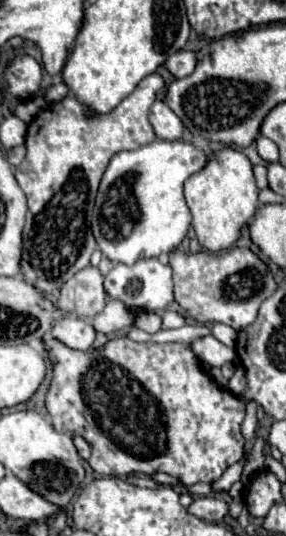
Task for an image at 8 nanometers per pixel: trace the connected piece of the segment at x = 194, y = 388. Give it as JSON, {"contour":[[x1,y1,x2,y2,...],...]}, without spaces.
{"contour":[[47,336,43,338,43,348,49,352,49,360,53,366,53,380,49,386,49,392,45,396,45,406,47,412,51,416,53,428,65,434,81,434,89,444,91,444,91,458,89,458,89,466,103,474,103,476,129,476,129,474,145,474,151,476,155,472,165,472,173,478,177,478,183,486,193,486,197,482,205,482,205,484,213,484,215,480,219,480,219,476,235,462,239,462,245,454,245,438,241,434,241,422,245,418,245,406,243,402,231,394,227,388,219,388,215,384,215,380,203,372,199,358,195,356,195,352,191,350,189,344,155,344,155,342,133,342,127,336,117,336,111,338,103,348,97,350,73,350,67,348,63,342]]}

